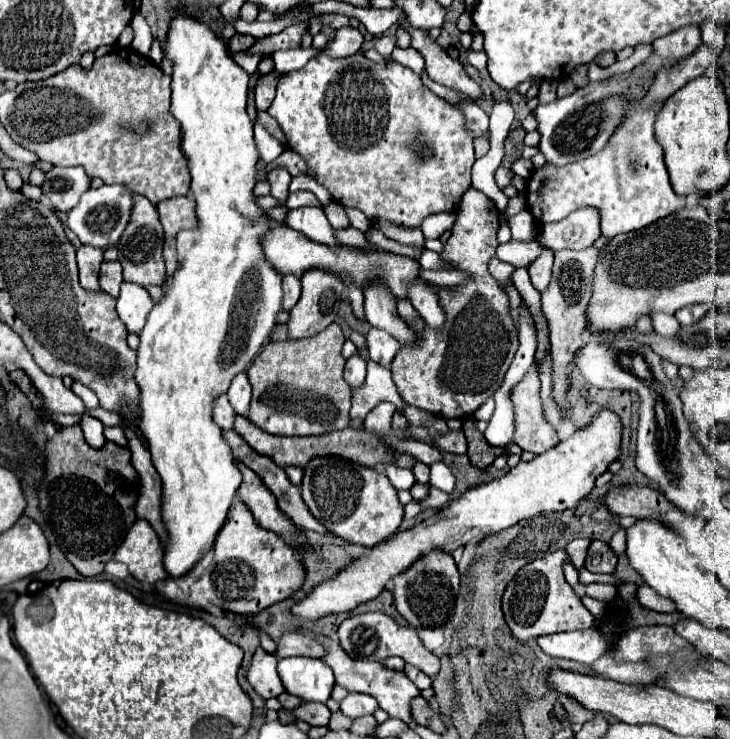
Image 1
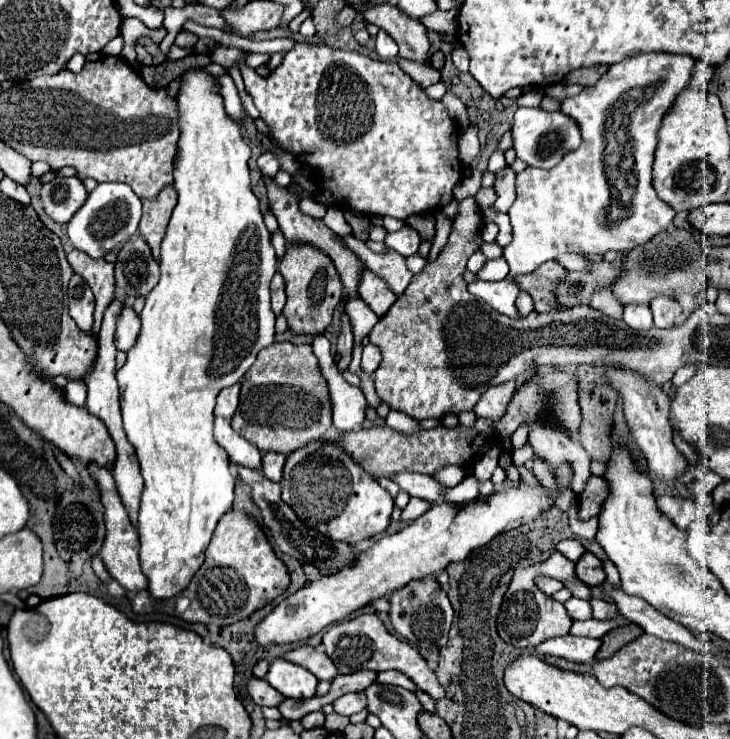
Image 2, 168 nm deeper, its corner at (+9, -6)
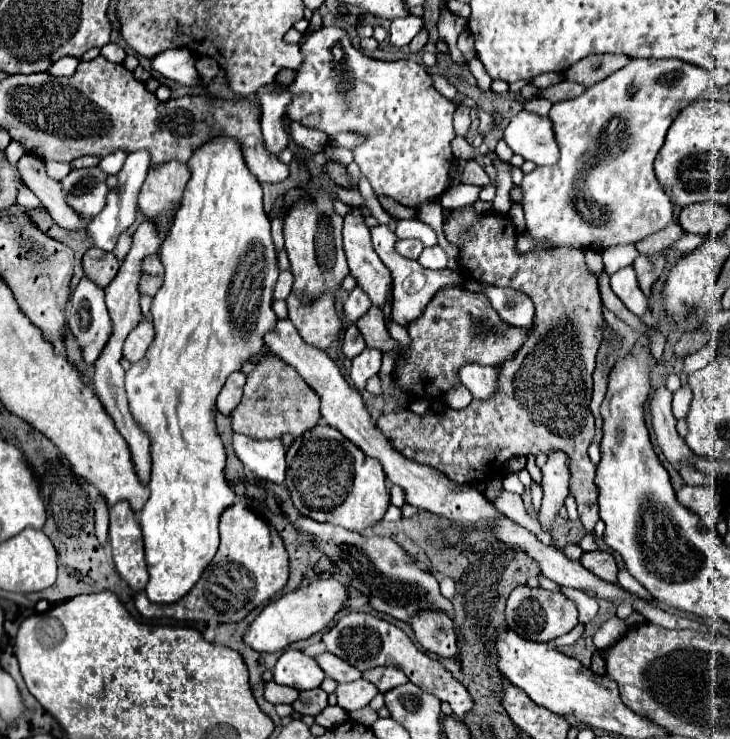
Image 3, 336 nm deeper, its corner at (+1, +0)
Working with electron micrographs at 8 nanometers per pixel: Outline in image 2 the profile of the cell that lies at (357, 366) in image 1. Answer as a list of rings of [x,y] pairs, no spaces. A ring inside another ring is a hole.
[[[342,313],[340,321],[342,321],[342,331],[340,331],[340,337],[338,337],[338,355],[340,355],[338,369],[340,369],[340,373],[342,373],[342,371],[348,369],[348,363],[350,363],[352,345],[354,345],[354,335],[352,335],[352,325],[350,325],[350,319],[348,319],[346,313]]]

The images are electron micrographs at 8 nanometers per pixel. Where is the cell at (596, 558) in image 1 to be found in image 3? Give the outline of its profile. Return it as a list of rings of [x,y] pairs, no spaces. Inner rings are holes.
[[[590,551],[590,553],[584,553],[580,563],[592,571],[594,575],[598,575],[600,579],[604,581],[612,581],[616,583],[616,573],[618,573],[618,567],[616,567],[616,561],[610,553],[606,551]]]

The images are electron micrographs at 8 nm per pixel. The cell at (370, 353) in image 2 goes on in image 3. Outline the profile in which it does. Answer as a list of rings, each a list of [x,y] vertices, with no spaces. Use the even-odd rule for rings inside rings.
[[[364,349],[358,357],[354,357],[350,379],[354,381],[356,389],[364,389],[366,381],[380,371],[380,365],[382,365],[382,351],[378,349]]]

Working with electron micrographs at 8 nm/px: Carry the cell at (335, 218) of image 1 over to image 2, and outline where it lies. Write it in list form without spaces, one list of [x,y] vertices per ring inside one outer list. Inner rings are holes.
[[[348,235],[344,237],[344,243],[376,273],[380,275],[388,285],[390,289],[396,293],[396,295],[402,295],[404,289],[408,287],[410,279],[412,279],[412,273],[410,269],[406,267],[406,257],[402,257],[400,253],[388,249],[384,253],[374,253],[372,249],[366,247],[366,243],[360,243],[356,237]]]

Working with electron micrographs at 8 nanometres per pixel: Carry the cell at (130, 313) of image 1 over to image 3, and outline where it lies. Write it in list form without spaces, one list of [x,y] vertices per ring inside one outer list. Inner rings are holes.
[[[142,319],[134,329],[132,333],[126,337],[126,343],[124,343],[124,357],[134,363],[138,359],[144,357],[148,345],[152,343],[154,339],[154,327],[152,327],[152,321],[148,319]]]

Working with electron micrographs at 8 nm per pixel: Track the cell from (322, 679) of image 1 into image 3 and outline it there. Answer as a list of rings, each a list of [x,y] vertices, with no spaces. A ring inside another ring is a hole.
[[[286,649],[274,667],[274,681],[298,691],[316,689],[320,687],[322,679],[324,671],[320,669],[320,665],[312,657],[296,649]]]

